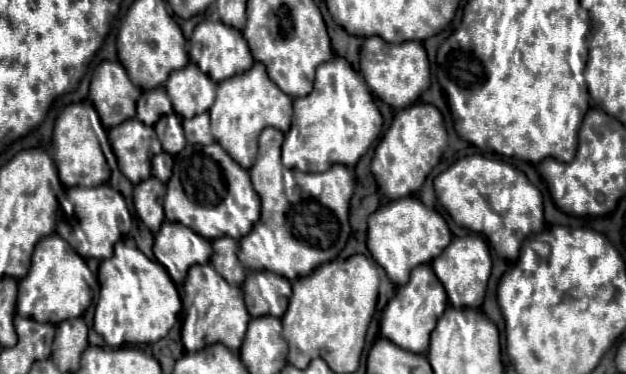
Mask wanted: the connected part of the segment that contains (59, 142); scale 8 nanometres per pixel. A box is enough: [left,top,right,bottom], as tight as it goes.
[49,104,110,188]

